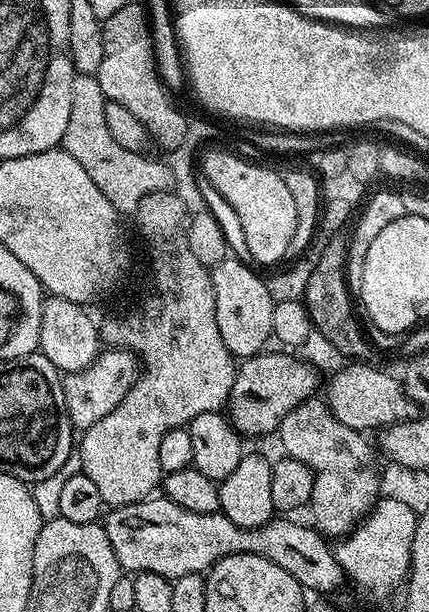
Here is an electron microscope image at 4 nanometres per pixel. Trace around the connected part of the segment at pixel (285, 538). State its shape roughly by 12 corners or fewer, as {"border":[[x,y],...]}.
{"border":[[150,496],[103,525],[125,572],[204,575],[232,554],[343,582],[320,530],[274,516],[239,528]]}

